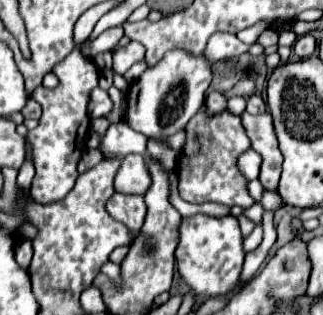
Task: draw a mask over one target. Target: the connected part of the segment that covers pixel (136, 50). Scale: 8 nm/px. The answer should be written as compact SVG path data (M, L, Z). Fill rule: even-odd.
M129 41L129 45L121 47L115 55L113 55L113 71L117 73L125 73L129 67L143 60L145 57L145 47L137 41Z

